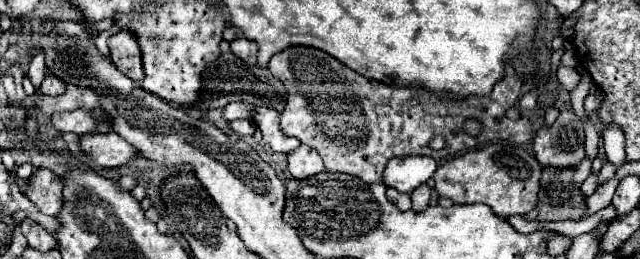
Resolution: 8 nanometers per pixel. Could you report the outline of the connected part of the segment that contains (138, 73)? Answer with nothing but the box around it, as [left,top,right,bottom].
[109,30,143,80]

